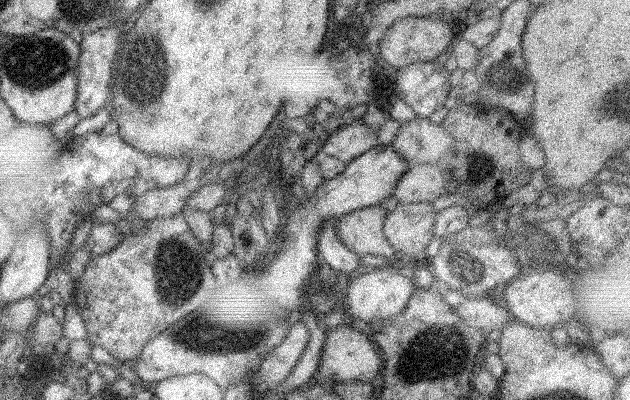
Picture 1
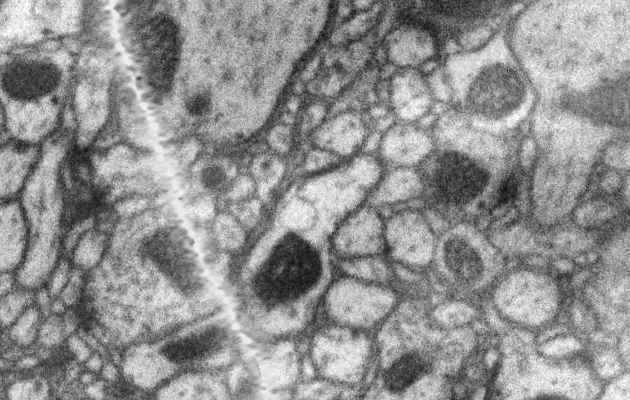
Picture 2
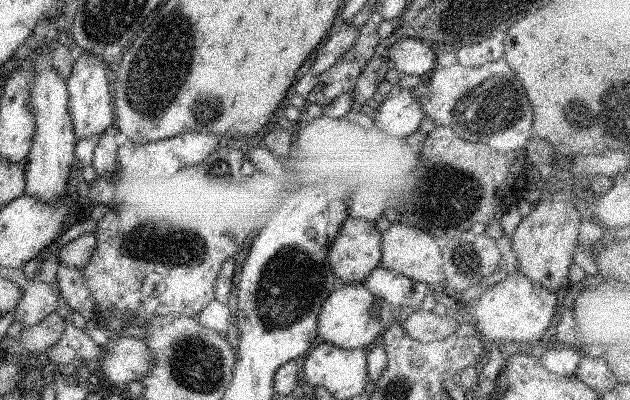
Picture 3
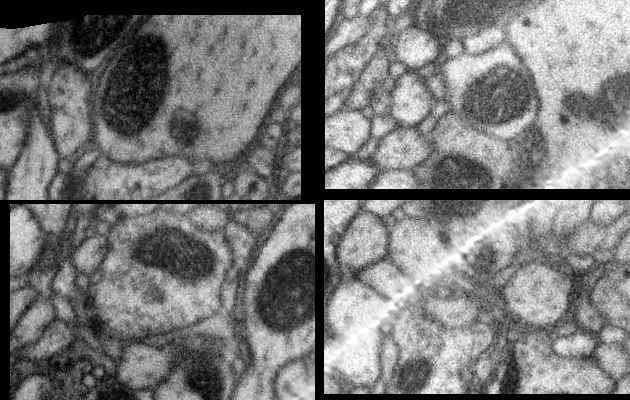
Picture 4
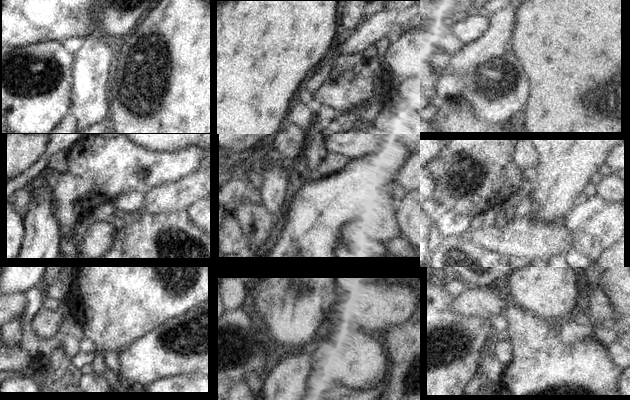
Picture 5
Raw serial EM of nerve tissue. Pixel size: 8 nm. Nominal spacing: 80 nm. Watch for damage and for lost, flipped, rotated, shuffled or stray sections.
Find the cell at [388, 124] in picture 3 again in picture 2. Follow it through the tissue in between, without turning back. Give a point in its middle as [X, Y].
[410, 99]

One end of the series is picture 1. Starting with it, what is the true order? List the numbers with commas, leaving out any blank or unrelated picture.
1, 5, 2, 4, 3

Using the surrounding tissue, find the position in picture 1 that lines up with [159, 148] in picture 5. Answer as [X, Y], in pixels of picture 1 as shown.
[155, 150]

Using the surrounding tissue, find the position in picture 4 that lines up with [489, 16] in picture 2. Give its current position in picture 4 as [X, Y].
[495, 14]

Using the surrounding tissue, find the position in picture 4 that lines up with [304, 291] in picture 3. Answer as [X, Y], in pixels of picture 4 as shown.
[309, 299]

